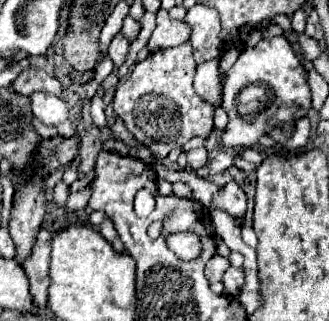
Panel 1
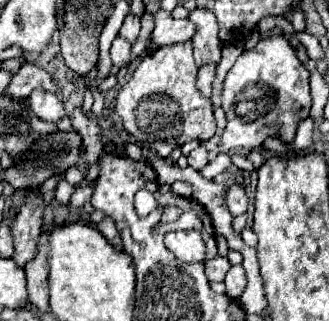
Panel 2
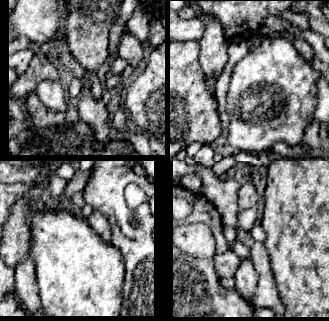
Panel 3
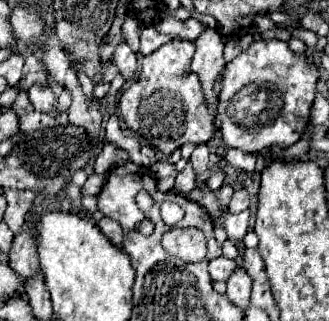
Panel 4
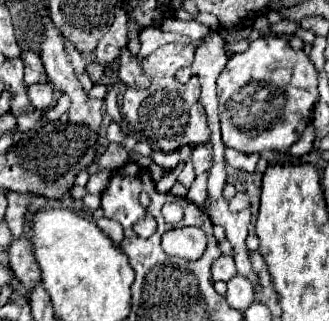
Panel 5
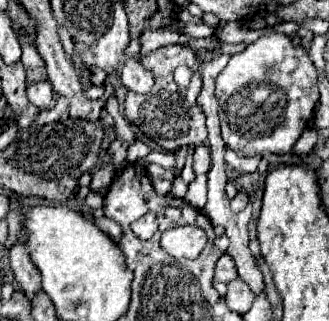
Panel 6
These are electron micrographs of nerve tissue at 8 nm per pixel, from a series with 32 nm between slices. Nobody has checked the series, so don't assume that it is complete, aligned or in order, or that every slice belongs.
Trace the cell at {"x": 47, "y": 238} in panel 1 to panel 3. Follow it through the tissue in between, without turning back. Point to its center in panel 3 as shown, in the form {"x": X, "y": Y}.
{"x": 26, "y": 286}

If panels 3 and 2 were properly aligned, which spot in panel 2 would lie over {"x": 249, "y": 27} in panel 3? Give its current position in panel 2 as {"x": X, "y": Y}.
{"x": 244, "y": 27}

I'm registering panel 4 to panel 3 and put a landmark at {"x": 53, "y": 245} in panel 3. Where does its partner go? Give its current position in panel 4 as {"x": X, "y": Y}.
{"x": 64, "y": 251}

